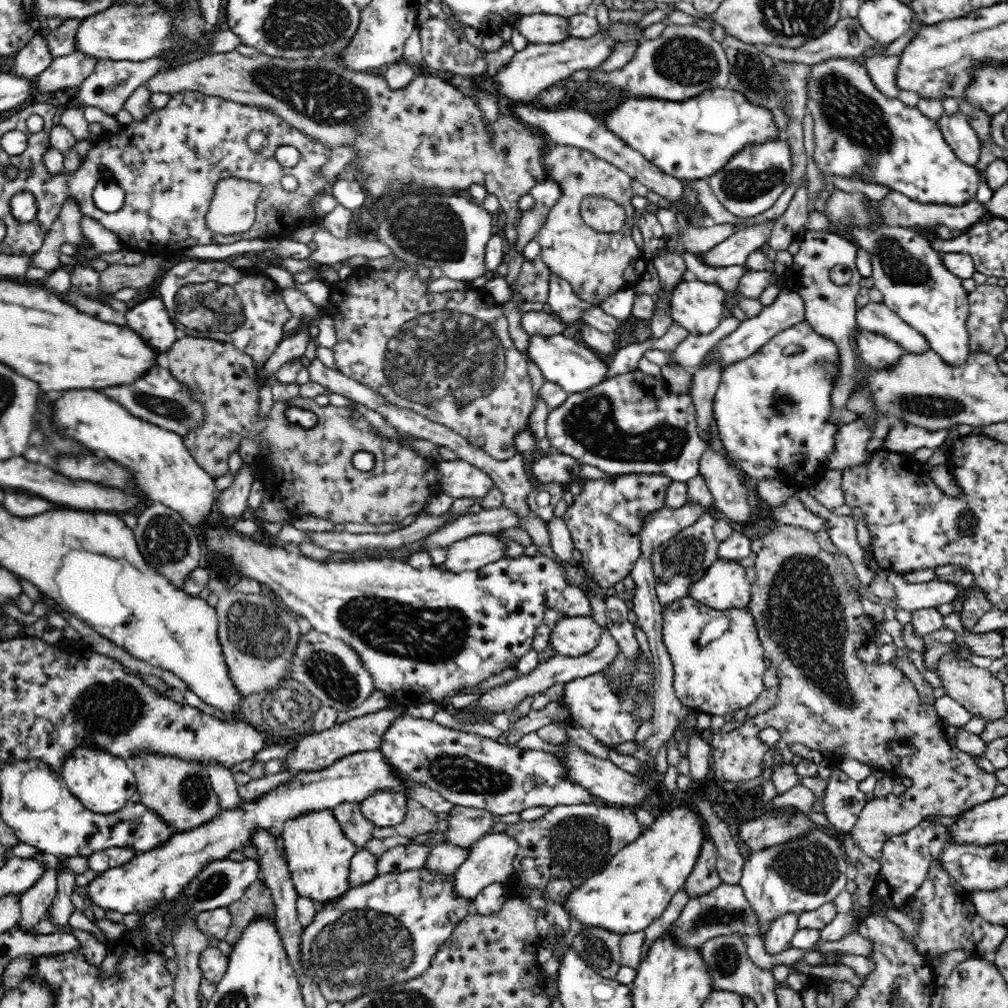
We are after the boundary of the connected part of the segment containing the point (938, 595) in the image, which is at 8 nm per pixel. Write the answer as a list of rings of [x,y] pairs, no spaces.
[[[890,572],[889,580],[896,591],[897,608],[911,613],[952,602],[958,596],[960,588],[953,579],[942,582],[935,578],[929,582],[908,583],[901,573],[894,572]]]

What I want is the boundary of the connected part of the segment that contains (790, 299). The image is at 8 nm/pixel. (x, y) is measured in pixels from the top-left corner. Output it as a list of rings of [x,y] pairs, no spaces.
[[[782,289],[779,291],[778,296],[774,298],[772,304],[766,304],[762,306],[762,310],[758,312],[758,316],[752,316],[742,321],[740,325],[724,337],[717,346],[717,356],[721,358],[722,370],[728,366],[728,364],[734,364],[744,358],[748,358],[750,354],[754,354],[755,350],[758,350],[760,346],[764,346],[772,336],[776,336],[778,332],[794,326],[805,319],[805,302],[803,296],[800,296],[795,290]]]

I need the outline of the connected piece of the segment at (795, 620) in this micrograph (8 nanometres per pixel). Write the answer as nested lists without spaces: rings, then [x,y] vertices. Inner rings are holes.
[[[779,524],[764,536],[763,543],[754,562],[757,577],[751,586],[748,609],[756,623],[764,656],[778,672],[778,696],[775,705],[764,714],[752,717],[730,732],[722,730],[709,734],[714,776],[720,782],[734,783],[756,778],[760,774],[766,752],[780,748],[788,756],[788,747],[803,744],[811,750],[818,750],[832,766],[838,766],[843,758],[853,758],[874,770],[881,770],[884,775],[911,778],[914,784],[907,788],[903,796],[896,797],[890,792],[880,798],[876,797],[872,802],[866,802],[850,832],[855,843],[868,856],[878,861],[883,855],[883,846],[887,840],[906,834],[926,817],[956,817],[972,806],[992,800],[994,788],[999,784],[995,775],[986,773],[970,755],[950,745],[944,733],[944,720],[935,705],[922,702],[918,690],[902,668],[894,662],[879,665],[862,662],[856,657],[856,652],[863,649],[866,643],[877,640],[879,625],[864,613],[853,587],[839,569],[834,557],[820,548],[816,534],[803,528]],[[770,726],[776,728],[781,736],[774,744],[766,744],[756,737],[760,730]],[[888,742],[906,744],[914,752],[906,758],[900,758],[886,751]]]

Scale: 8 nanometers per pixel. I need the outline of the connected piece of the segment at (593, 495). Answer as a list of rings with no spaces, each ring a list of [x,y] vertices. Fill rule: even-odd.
[[[635,473],[606,475],[605,478],[583,479],[581,490],[566,506],[562,518],[574,542],[574,549],[581,553],[578,565],[596,586],[606,590],[624,580],[642,556],[640,532],[644,519],[666,507],[666,491],[674,479],[662,473]]]

